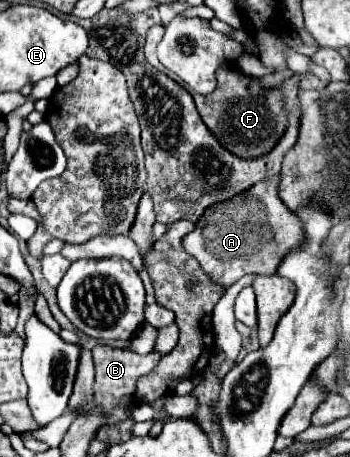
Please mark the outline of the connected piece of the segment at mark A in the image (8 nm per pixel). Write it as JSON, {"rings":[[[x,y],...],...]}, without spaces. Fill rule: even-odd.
{"rings":[[[271,177],[257,183],[243,195],[237,195],[229,201],[209,207],[205,215],[199,219],[195,231],[183,239],[185,251],[201,263],[203,271],[211,279],[229,287],[235,281],[239,281],[245,273],[273,275],[277,273],[277,265],[281,265],[281,257],[289,253],[289,249],[297,249],[297,245],[301,245],[301,219],[283,205],[283,201],[277,195],[277,185],[279,185],[279,177]]]}

